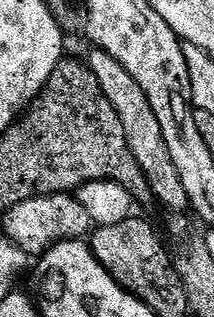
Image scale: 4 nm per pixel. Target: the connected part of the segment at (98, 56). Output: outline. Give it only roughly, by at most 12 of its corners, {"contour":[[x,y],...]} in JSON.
{"contour":[[103,49],[85,64],[117,111],[154,200],[184,214],[188,197],[137,79]]}

